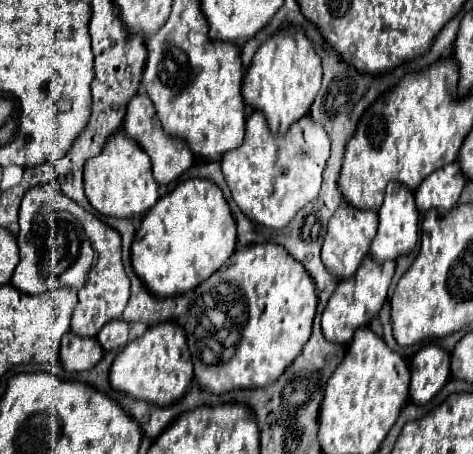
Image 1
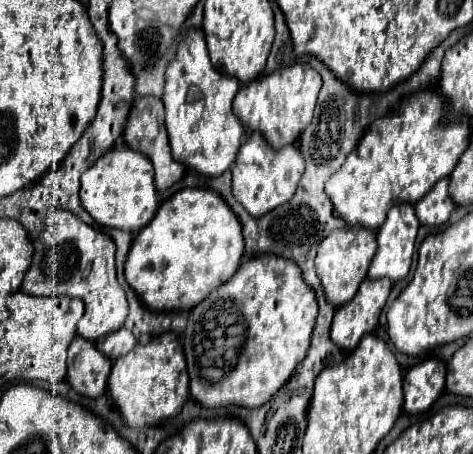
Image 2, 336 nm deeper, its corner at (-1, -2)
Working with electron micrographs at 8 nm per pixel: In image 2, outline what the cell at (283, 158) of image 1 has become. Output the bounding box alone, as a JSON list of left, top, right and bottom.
[232,132,304,218]

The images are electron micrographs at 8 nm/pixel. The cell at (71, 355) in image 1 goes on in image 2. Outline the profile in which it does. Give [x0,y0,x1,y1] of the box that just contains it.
[68,336,112,398]

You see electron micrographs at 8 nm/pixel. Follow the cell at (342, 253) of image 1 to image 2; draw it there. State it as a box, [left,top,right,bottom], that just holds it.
[314,226,376,308]

